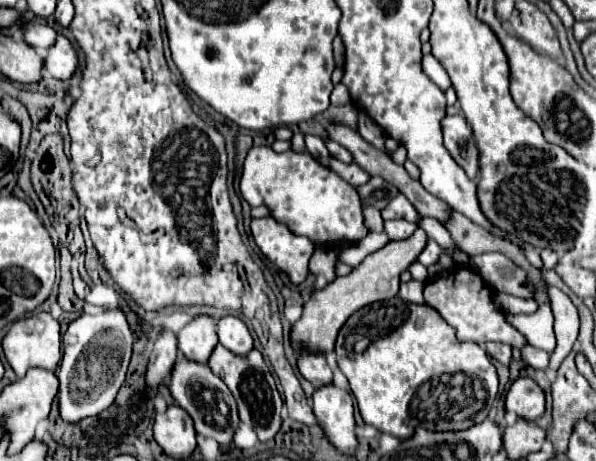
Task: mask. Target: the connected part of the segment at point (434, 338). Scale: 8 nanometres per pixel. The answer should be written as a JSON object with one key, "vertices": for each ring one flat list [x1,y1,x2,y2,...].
{"vertices":[[401,297,371,303,355,311,337,337,337,365,347,377,367,425,399,439,411,439,417,427,429,431,463,431,487,419,497,397,497,371,485,349,477,343,461,343,455,331,429,305,407,303]]}

